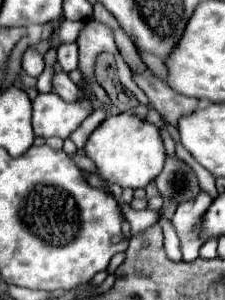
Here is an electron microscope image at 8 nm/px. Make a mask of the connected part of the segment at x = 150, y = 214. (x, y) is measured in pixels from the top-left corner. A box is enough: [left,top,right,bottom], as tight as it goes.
[107,184,160,236]

